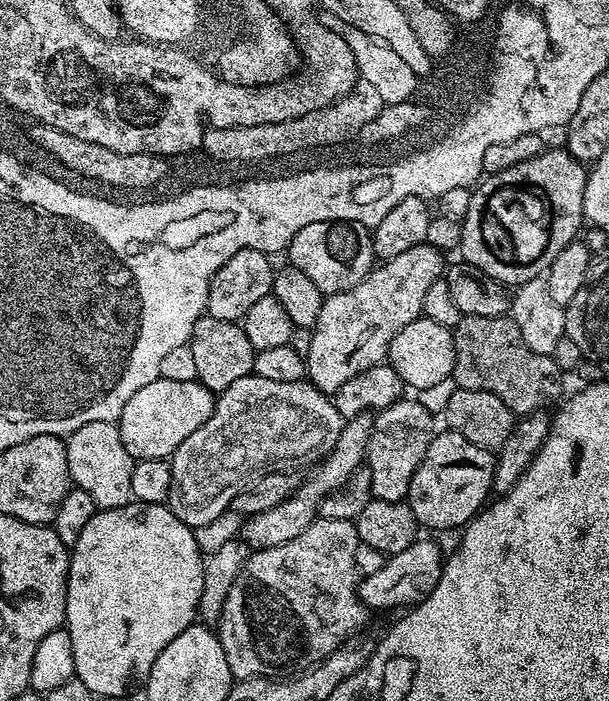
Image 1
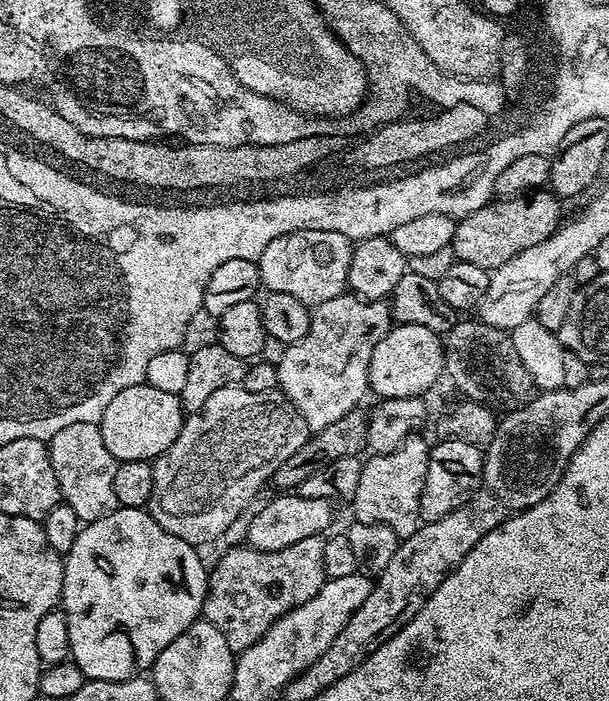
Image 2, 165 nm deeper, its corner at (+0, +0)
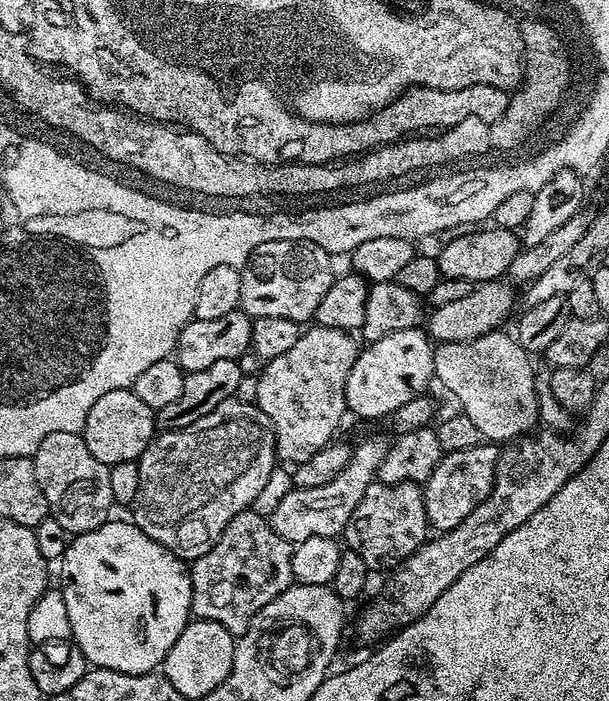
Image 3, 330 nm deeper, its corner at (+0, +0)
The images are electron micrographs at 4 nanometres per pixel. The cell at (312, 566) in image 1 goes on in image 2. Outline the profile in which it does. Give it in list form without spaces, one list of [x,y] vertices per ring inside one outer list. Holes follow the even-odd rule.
[[[323,535],[311,536],[310,538],[302,538],[302,542],[294,542],[294,546],[286,546],[286,550],[270,550],[269,552],[263,552],[257,548],[247,546],[232,546],[227,549],[228,553],[216,565],[211,565],[208,574],[208,593],[204,596],[202,616],[203,619],[210,621],[214,626],[218,626],[218,630],[222,630],[222,634],[226,638],[226,642],[232,647],[233,653],[239,654],[245,652],[250,646],[254,646],[254,642],[258,642],[258,638],[262,638],[262,634],[266,634],[266,630],[270,630],[270,626],[278,617],[290,610],[294,610],[298,606],[302,606],[302,602],[310,602],[310,598],[314,598],[314,594],[318,594],[318,590],[322,590],[326,579],[324,567],[322,566],[324,542],[325,537]]]

